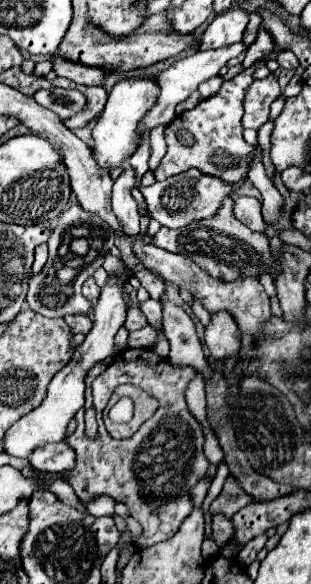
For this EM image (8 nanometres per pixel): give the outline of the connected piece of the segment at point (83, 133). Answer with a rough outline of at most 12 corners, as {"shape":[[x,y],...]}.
{"shape":[[101,113],[83,128],[72,132],[88,146],[93,146],[91,137],[93,127]]}

